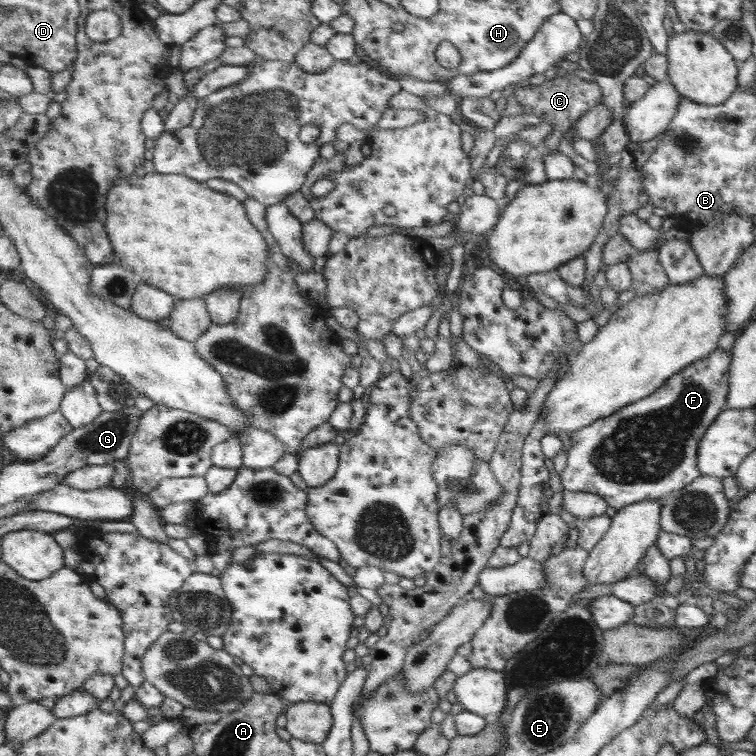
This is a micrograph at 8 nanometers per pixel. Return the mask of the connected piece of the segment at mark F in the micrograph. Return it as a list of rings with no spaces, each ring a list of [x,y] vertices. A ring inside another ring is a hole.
[[[716,347],[707,357],[691,362],[691,365],[667,378],[659,389],[646,398],[624,406],[610,417],[599,418],[591,422],[591,426],[571,434],[567,466],[560,474],[564,492],[589,492],[603,498],[607,506],[619,510],[635,502],[659,501],[672,491],[690,484],[700,475],[696,465],[699,439],[725,408],[729,358],[729,351]]]

